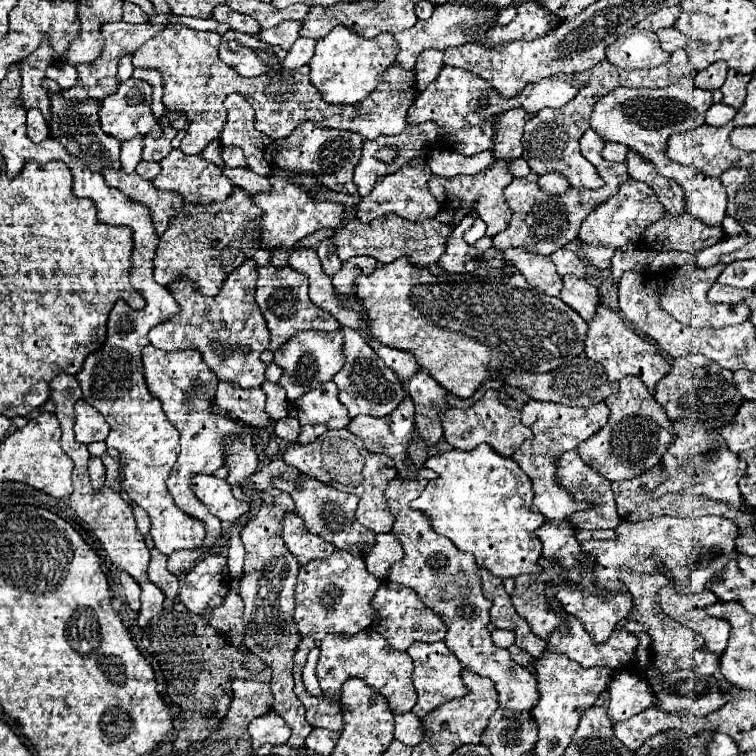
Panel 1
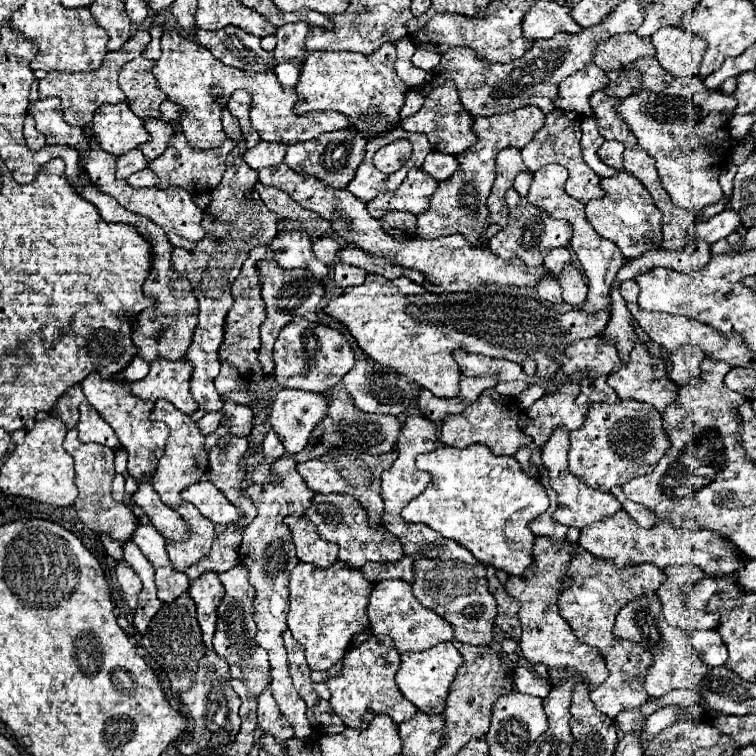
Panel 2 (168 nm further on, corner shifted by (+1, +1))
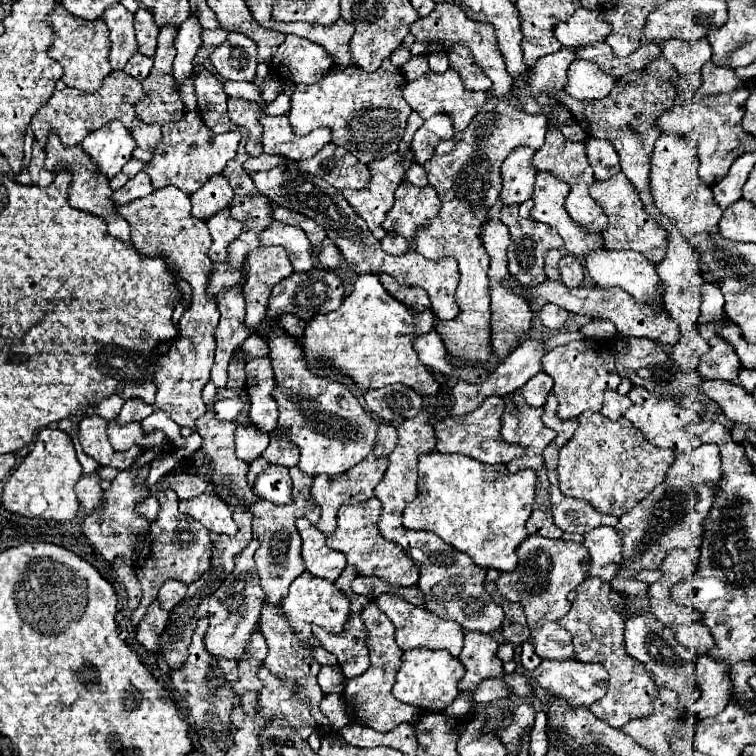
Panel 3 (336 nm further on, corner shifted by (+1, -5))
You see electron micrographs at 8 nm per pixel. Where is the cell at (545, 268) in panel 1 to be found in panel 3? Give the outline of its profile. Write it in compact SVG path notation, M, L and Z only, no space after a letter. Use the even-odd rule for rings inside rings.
M544 304L540 310L540 320L548 328L562 328L568 320L568 312L556 304Z

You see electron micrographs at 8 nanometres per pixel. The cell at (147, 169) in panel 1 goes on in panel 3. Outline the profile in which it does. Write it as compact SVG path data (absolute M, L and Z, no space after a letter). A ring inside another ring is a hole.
M140 172L140 174L136 174L124 188L116 190L116 192L112 194L112 200L114 200L116 204L126 204L126 202L130 202L130 200L148 196L148 194L152 194L152 192L154 192L154 188L152 188L150 178L148 178L144 172Z

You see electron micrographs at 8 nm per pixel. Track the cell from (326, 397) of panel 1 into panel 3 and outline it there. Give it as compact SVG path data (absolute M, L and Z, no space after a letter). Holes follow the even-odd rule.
M278 430L276 436L270 436L270 444L268 448L262 452L262 456L272 462L272 464L280 464L280 466L296 466L298 464L298 448L292 444L292 440L288 438L288 434L284 430Z

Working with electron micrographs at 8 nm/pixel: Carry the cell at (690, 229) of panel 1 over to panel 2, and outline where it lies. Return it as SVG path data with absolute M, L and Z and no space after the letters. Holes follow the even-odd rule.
M726 208L722 214L714 216L712 220L696 224L696 230L698 230L698 238L706 240L708 244L714 244L714 242L738 232L740 226L742 226L742 220L740 220L738 212L734 212L732 208Z

